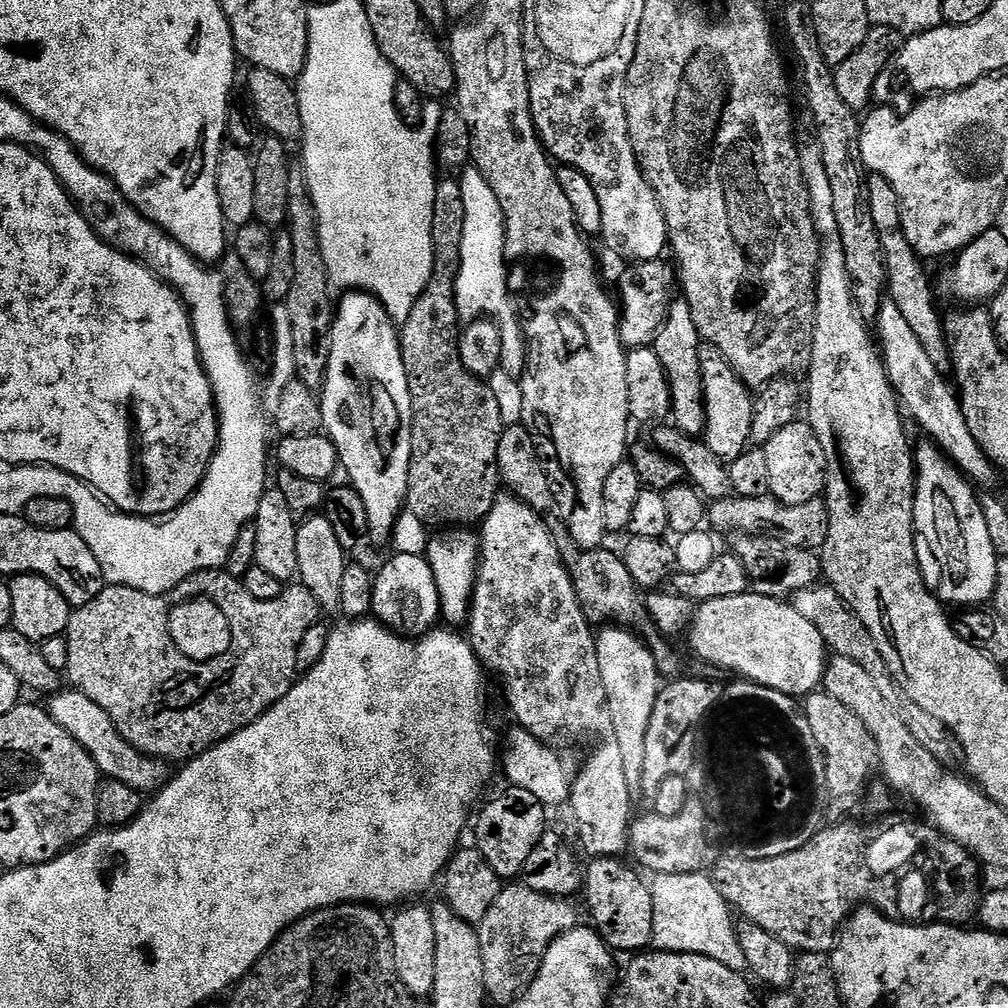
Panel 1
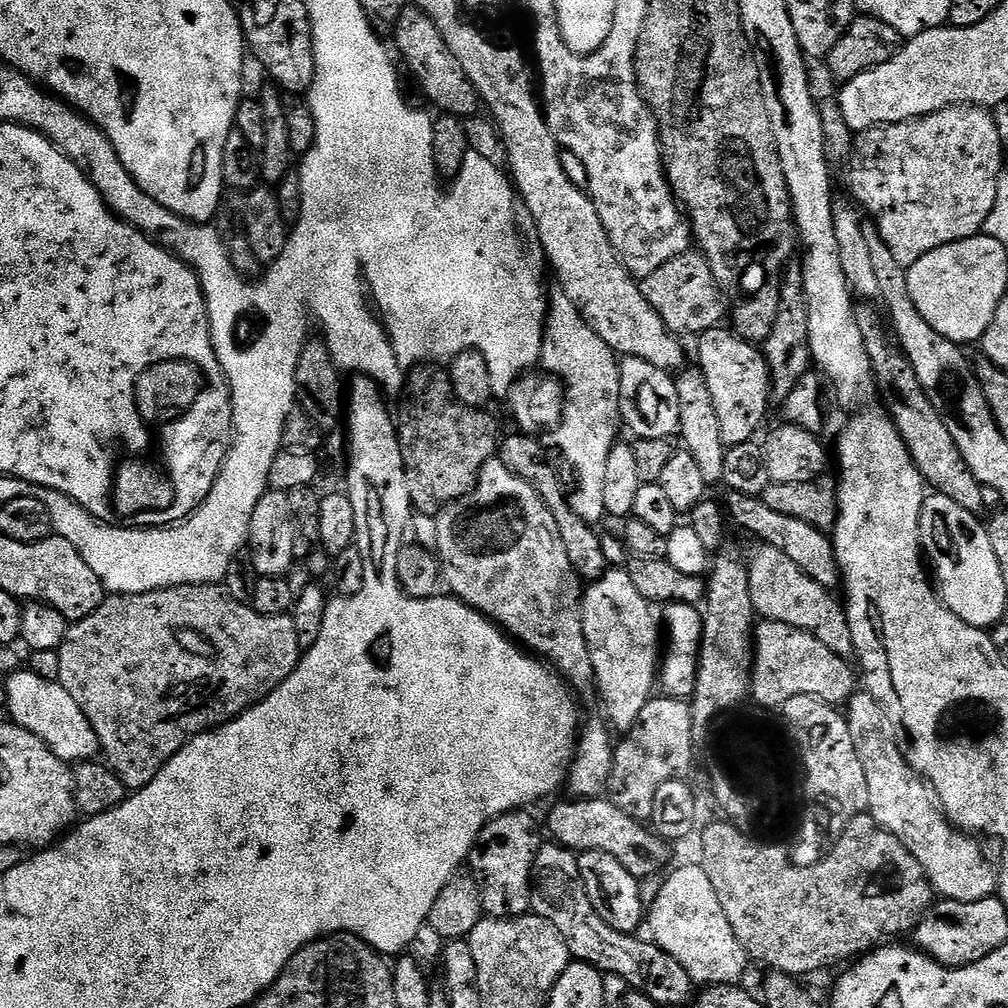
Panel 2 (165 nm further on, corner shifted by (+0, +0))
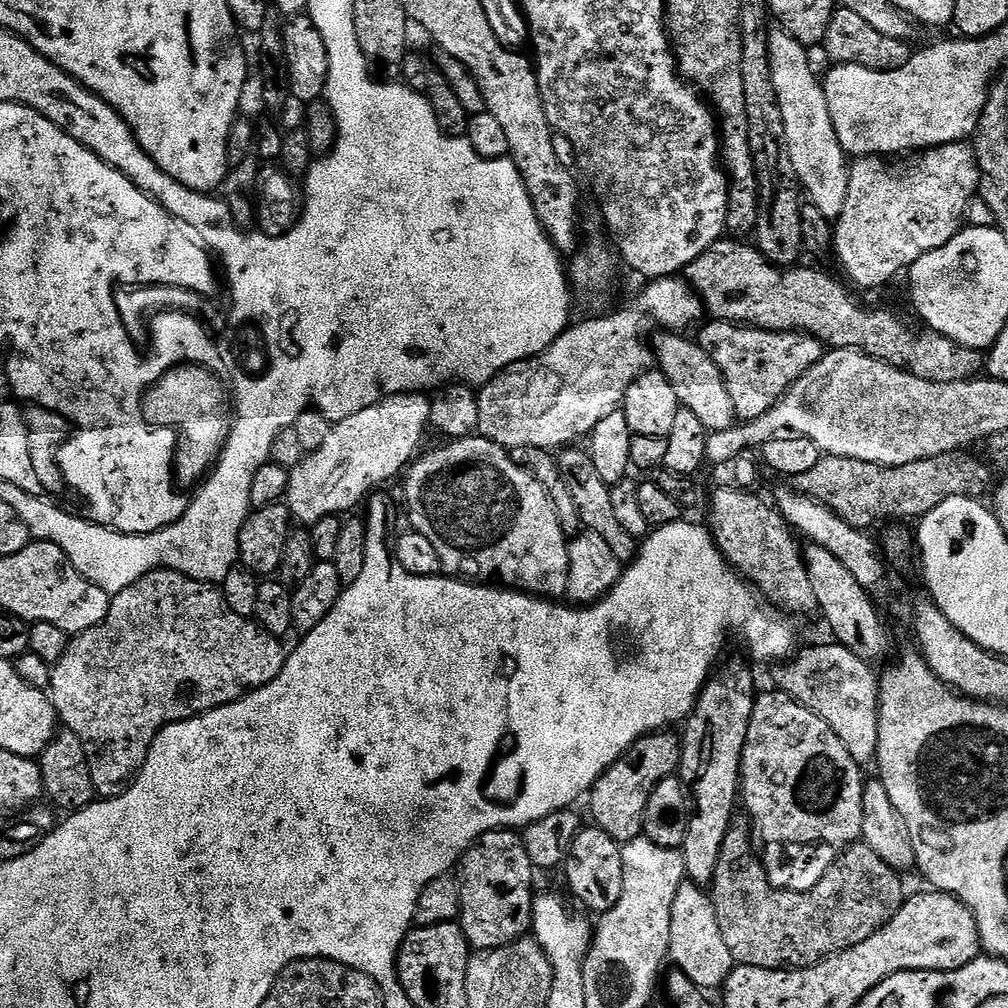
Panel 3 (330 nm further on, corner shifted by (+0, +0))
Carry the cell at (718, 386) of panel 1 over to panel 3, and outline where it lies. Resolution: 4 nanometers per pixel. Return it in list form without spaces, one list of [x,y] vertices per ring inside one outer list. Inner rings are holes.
[[[709,319],[700,330],[698,342],[706,354],[714,358],[718,370],[722,370],[726,390],[730,390],[730,398],[734,398],[736,415],[741,421],[762,418],[762,414],[775,406],[788,393],[792,384],[798,382],[806,370],[810,370],[823,358],[826,351],[825,345],[806,332],[768,332],[764,328],[749,328],[743,324],[732,324],[728,320],[713,319]]]

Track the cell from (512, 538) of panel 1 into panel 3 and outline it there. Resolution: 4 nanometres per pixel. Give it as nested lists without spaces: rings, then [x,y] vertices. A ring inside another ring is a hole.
[[[483,434],[464,436],[461,440],[449,439],[447,442],[444,442],[441,448],[436,448],[433,452],[426,452],[407,469],[406,475],[403,477],[403,480],[405,479],[404,496],[408,499],[408,520],[412,523],[409,525],[418,534],[430,538],[430,542],[438,550],[438,558],[440,559],[443,575],[449,578],[459,578],[465,582],[503,586],[508,590],[527,592],[541,598],[563,597],[567,593],[568,579],[570,578],[570,554],[568,553],[568,541],[570,538],[562,530],[560,519],[558,518],[558,510],[554,506],[552,499],[549,498],[548,492],[542,486],[542,482],[538,482],[527,468],[515,464],[509,449],[490,442]]]

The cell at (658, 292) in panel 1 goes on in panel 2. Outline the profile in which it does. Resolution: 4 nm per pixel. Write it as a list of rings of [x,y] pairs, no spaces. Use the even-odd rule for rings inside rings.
[[[689,250],[678,254],[678,258],[670,258],[670,262],[662,262],[654,274],[639,281],[639,286],[646,302],[654,306],[658,318],[662,318],[668,331],[677,337],[699,337],[700,333],[717,327],[723,316],[725,319],[726,304],[724,308],[721,285],[712,273],[710,262],[699,250]]]

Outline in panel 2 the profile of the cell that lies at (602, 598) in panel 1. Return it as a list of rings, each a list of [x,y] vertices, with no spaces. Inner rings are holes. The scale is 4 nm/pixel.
[[[515,434],[516,436],[505,435],[501,439],[498,449],[498,458],[514,474],[518,474],[529,484],[542,498],[542,502],[550,510],[550,514],[556,523],[555,529],[560,535],[562,546],[566,546],[566,554],[570,557],[570,566],[574,566],[576,573],[580,575],[581,581],[591,582],[604,575],[610,567],[608,556],[604,553],[604,544],[600,541],[597,529],[588,524],[574,510],[570,510],[568,492],[565,481],[559,471],[548,465],[548,456],[544,448],[539,444],[537,437],[532,434]]]

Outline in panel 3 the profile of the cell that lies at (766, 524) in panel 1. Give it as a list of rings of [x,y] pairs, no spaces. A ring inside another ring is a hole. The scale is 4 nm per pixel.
[[[971,451],[947,452],[934,458],[922,458],[922,462],[906,462],[906,466],[878,466],[874,462],[862,462],[858,458],[842,458],[824,454],[821,455],[818,466],[806,470],[806,474],[795,476],[794,487],[803,496],[814,498],[830,510],[834,510],[834,514],[838,514],[838,518],[842,518],[851,528],[872,530],[879,520],[908,522],[904,520],[912,520],[915,516],[931,517],[935,508],[948,503],[948,500],[955,496],[983,497],[980,495],[988,487],[989,489],[993,487],[994,472],[983,459],[980,461],[978,457],[971,456],[968,452]]]

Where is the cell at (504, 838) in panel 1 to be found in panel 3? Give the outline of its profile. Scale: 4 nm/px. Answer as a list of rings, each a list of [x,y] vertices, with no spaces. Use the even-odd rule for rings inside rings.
[[[516,830],[482,834],[460,857],[458,879],[462,890],[462,906],[458,923],[473,949],[501,948],[525,939],[533,931],[532,875],[534,869],[530,854],[526,854],[524,837]]]

